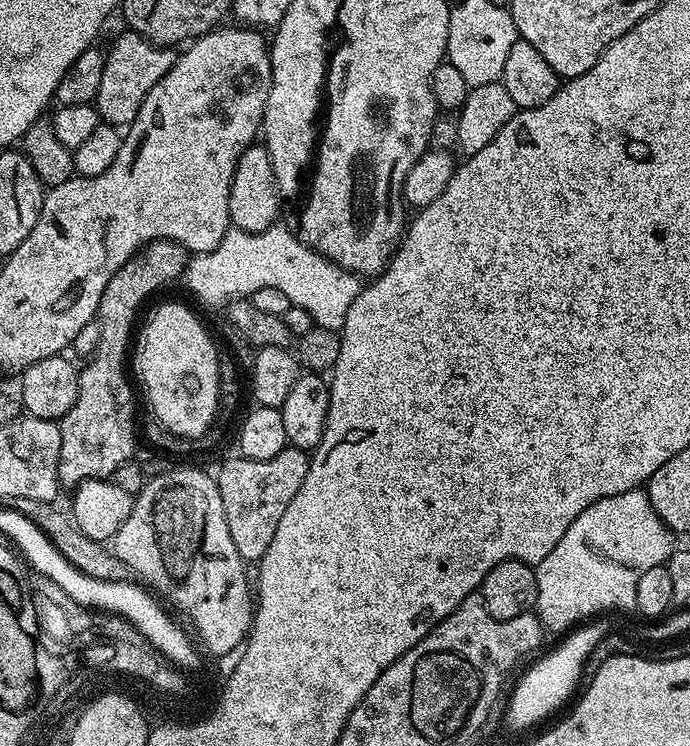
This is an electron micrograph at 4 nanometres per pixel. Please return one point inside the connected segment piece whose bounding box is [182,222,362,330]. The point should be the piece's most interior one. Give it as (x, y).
(244, 261)

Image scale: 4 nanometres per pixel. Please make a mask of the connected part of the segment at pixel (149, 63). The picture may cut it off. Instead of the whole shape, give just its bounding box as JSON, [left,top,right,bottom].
[94,30,177,129]

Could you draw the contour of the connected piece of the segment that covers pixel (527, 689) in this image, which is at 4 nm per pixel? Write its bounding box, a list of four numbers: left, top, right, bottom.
[508,618,610,728]

